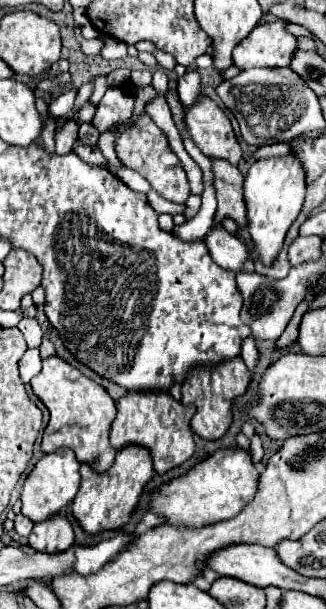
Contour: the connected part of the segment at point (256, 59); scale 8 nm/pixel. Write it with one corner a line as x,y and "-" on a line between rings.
282,22
258,24
232,52
234,66
240,70
250,68
276,68
288,66
296,50
296,36
286,32

